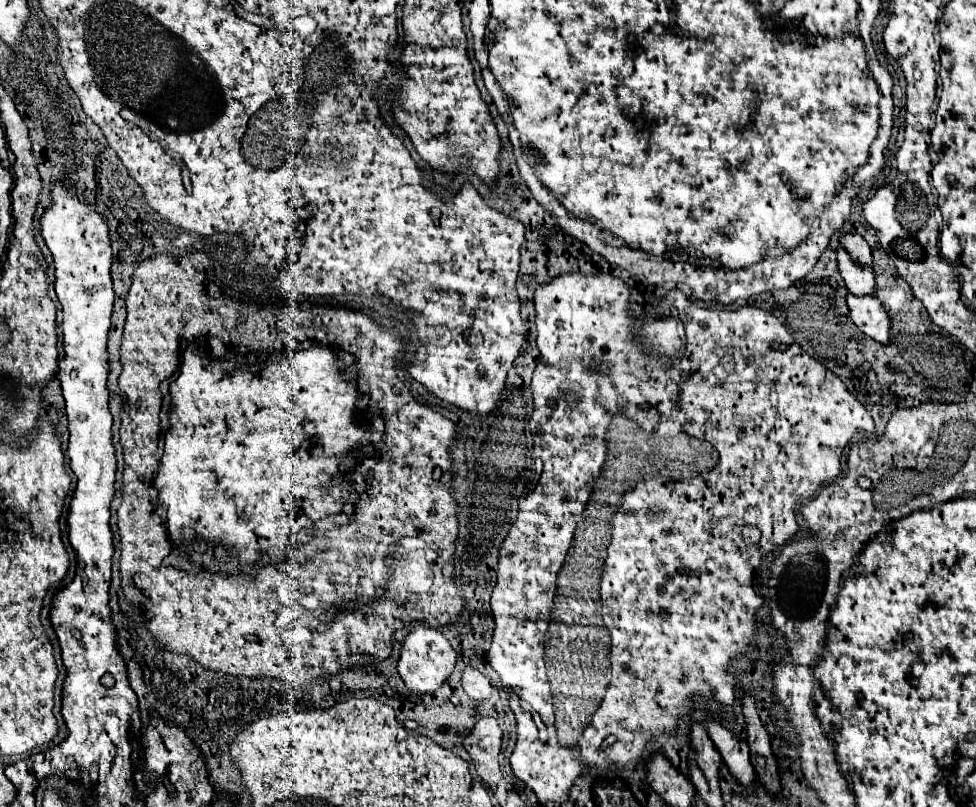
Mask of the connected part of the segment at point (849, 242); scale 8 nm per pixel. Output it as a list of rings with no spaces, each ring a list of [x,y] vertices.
[[[843,234],[839,238],[841,246],[847,248],[851,258],[855,258],[861,266],[871,266],[871,248],[859,234]]]

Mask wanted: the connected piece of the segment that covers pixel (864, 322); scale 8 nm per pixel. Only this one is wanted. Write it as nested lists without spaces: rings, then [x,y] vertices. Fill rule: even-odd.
[[[847,294],[847,306],[849,306],[849,314],[851,314],[855,326],[865,336],[869,336],[881,344],[889,342],[889,338],[891,338],[889,316],[875,296]]]

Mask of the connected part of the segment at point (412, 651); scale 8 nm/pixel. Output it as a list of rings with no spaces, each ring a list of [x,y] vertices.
[[[417,626],[413,632],[409,632],[403,638],[401,656],[397,660],[397,672],[409,690],[427,694],[427,692],[435,692],[449,678],[449,674],[453,672],[453,666],[455,666],[455,658],[457,658],[457,654],[451,648],[449,640],[441,634],[441,630]]]

